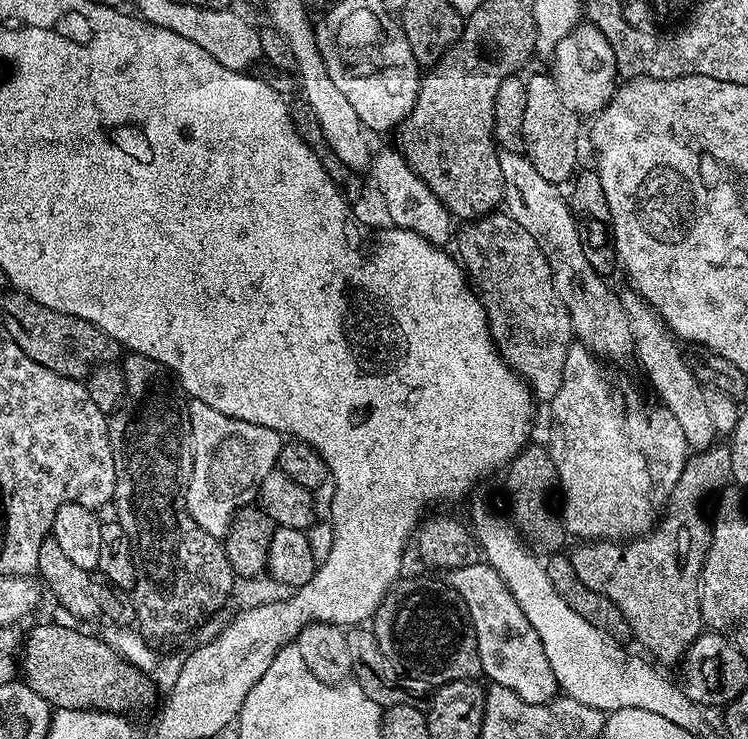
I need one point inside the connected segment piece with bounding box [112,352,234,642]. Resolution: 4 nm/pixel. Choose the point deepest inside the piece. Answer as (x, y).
(182, 573)

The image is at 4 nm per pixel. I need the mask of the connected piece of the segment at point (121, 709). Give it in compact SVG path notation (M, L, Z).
M36 624L22 640L22 655L18 660L23 683L42 694L53 709L82 708L105 712L131 713L131 708L148 708L156 700L156 688L148 681L149 673L143 668L136 668L124 657L119 656L108 645L107 639L91 636L88 632L79 632L68 624Z

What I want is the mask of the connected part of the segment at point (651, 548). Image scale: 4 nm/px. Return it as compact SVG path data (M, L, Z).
M713 443L711 448L689 455L682 476L651 532L623 542L603 538L580 542L570 552L574 574L582 586L590 586L590 590L598 590L598 594L613 600L626 618L629 633L636 635L637 642L653 661L675 665L700 636L700 571L710 543L710 520L704 517L700 503L708 495L719 493L731 480L727 443Z

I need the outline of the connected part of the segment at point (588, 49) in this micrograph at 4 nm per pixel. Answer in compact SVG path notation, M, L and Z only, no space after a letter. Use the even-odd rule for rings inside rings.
M589 22L577 23L550 57L550 75L556 81L558 90L568 99L568 104L578 114L599 113L612 100L618 87L618 71L615 52L602 30Z

